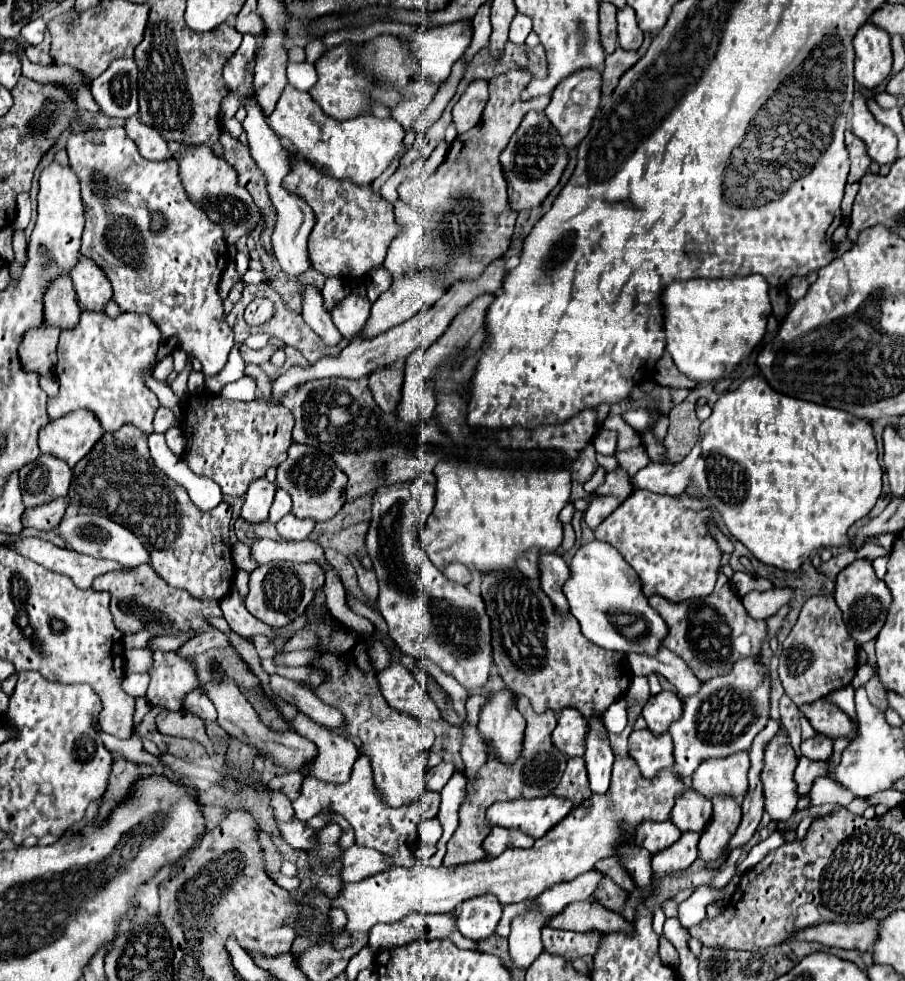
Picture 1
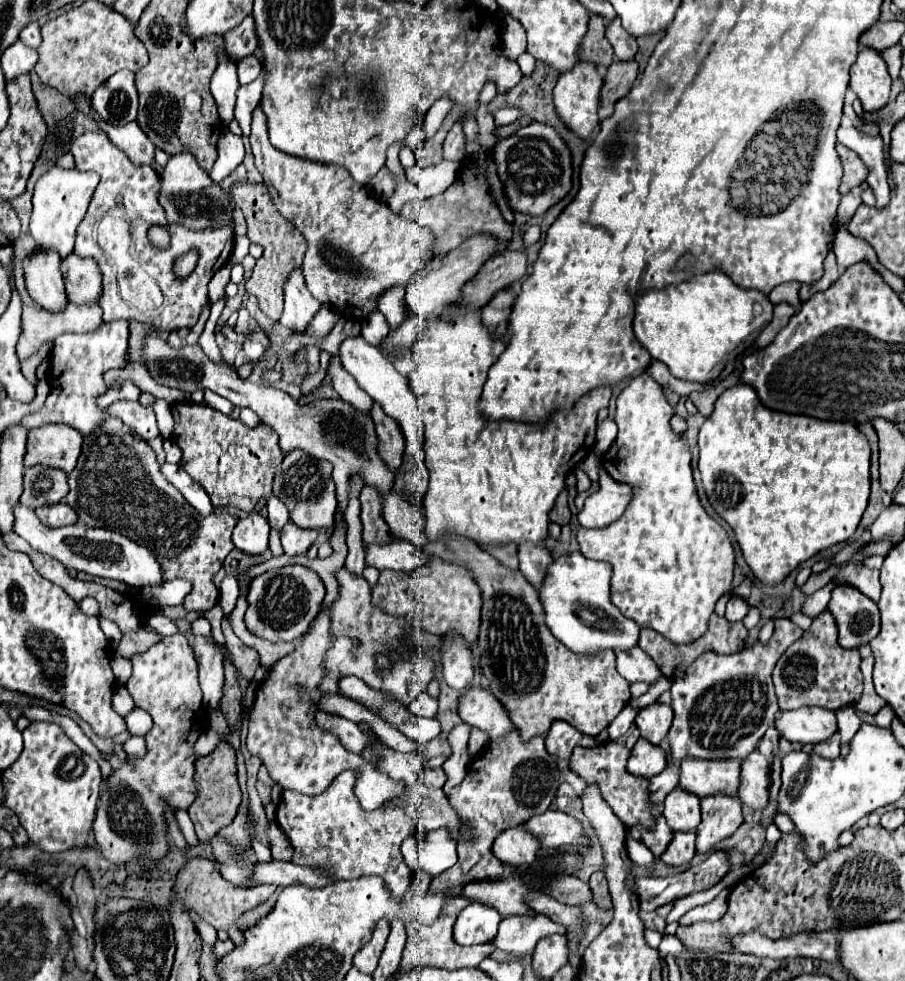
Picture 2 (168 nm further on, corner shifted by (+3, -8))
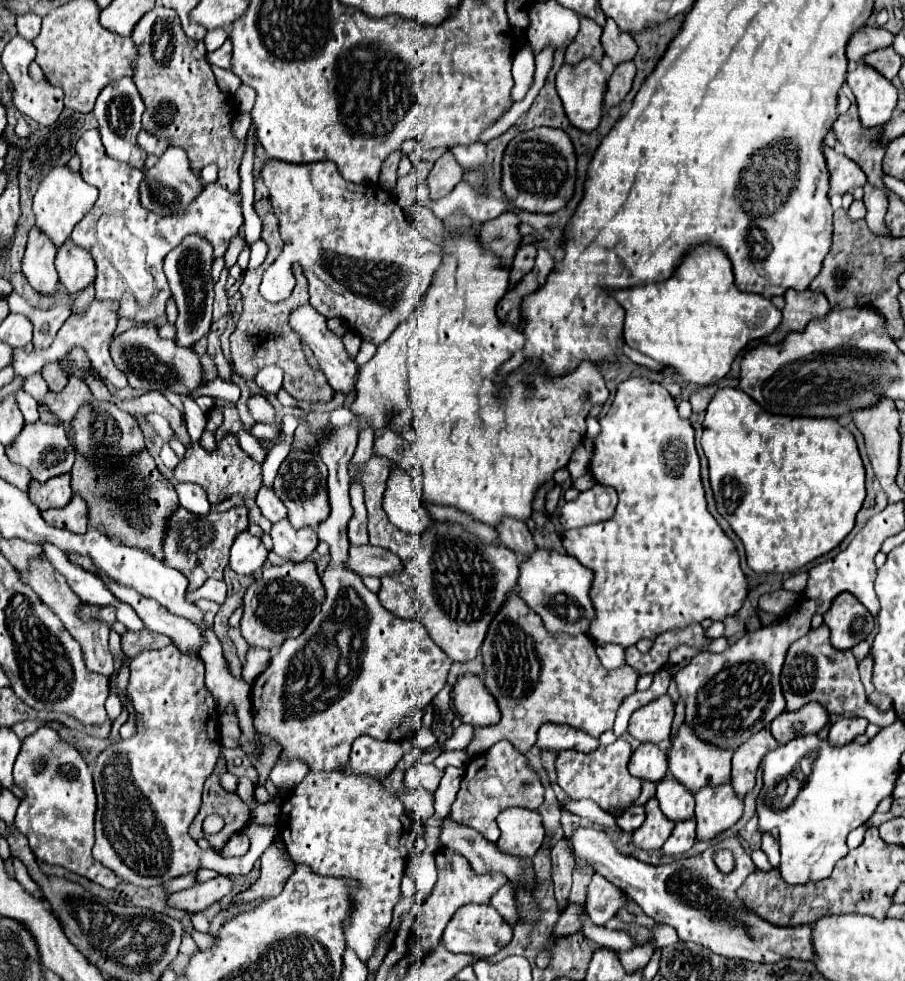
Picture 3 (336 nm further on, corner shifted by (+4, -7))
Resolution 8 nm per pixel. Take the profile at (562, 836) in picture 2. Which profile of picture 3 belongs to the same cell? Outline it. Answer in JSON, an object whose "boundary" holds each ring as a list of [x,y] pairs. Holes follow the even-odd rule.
{"boundary":[[[576,828],[570,836],[570,844],[576,858],[586,860],[590,866],[594,866],[596,872],[600,872],[612,884],[622,888],[628,894],[628,898],[632,898],[642,908],[642,912],[652,916],[658,924],[674,926],[680,940],[690,940],[700,946],[706,946],[708,950],[720,956],[748,962],[816,958],[810,926],[774,926],[766,920],[756,918],[756,914],[748,914],[748,910],[742,908],[740,900],[736,898],[736,890],[738,886],[742,886],[744,878],[748,878],[748,874],[756,870],[756,866],[750,854],[740,844],[740,840],[734,836],[720,840],[716,846],[710,846],[708,850],[696,856],[660,866],[640,862],[632,856],[622,856],[616,850],[612,838],[606,832],[594,828]],[[720,848],[726,848],[734,854],[734,870],[728,874],[720,872],[714,864],[714,852]]]}

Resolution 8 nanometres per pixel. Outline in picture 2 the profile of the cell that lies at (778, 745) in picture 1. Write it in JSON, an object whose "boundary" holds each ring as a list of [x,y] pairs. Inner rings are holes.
{"boundary":[[[769,727],[765,737],[761,737],[761,741],[757,743],[757,749],[749,757],[745,757],[745,761],[741,761],[743,785],[739,785],[737,795],[749,809],[763,811],[767,807],[767,803],[769,803],[769,765],[771,765],[771,759],[775,755],[777,747],[779,747],[779,733],[777,733],[775,727]]]}

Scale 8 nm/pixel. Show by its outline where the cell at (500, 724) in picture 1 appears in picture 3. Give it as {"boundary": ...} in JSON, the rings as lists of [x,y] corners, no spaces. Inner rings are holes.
{"boundary":[[[464,674],[454,684],[452,706],[456,716],[472,726],[494,726],[500,722],[500,710],[484,682],[474,674]]]}

